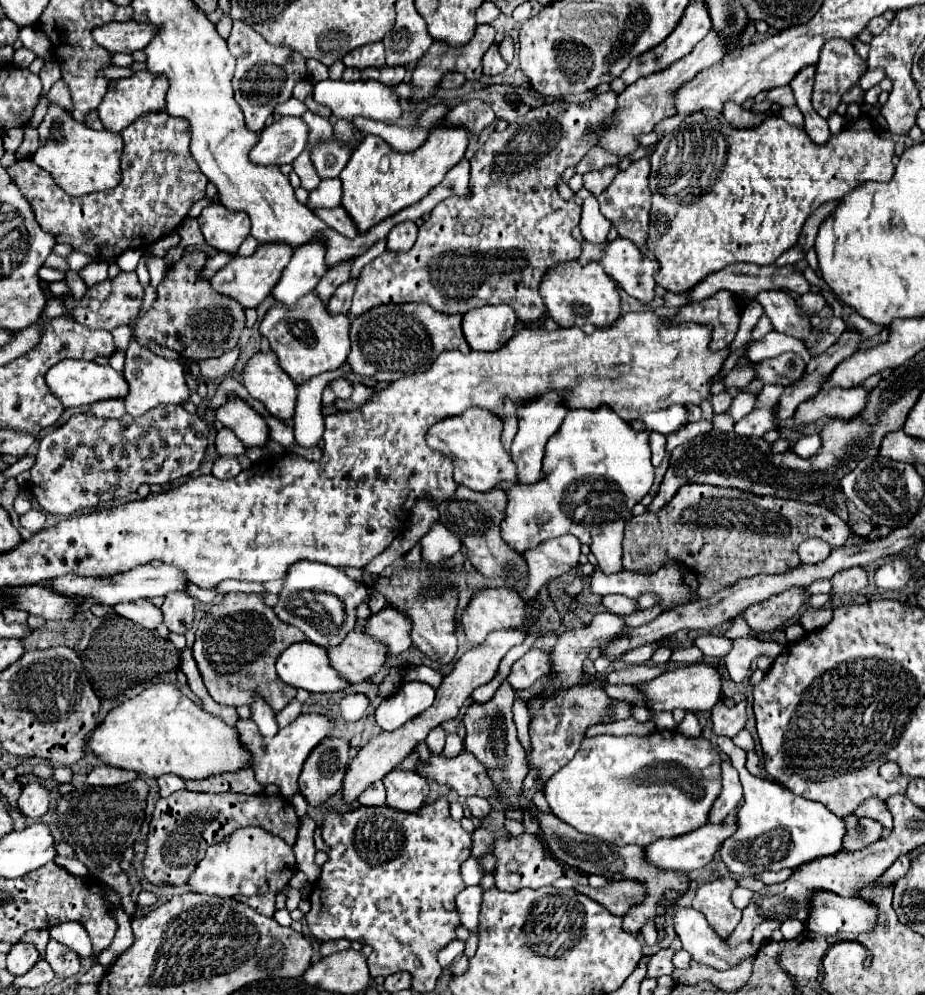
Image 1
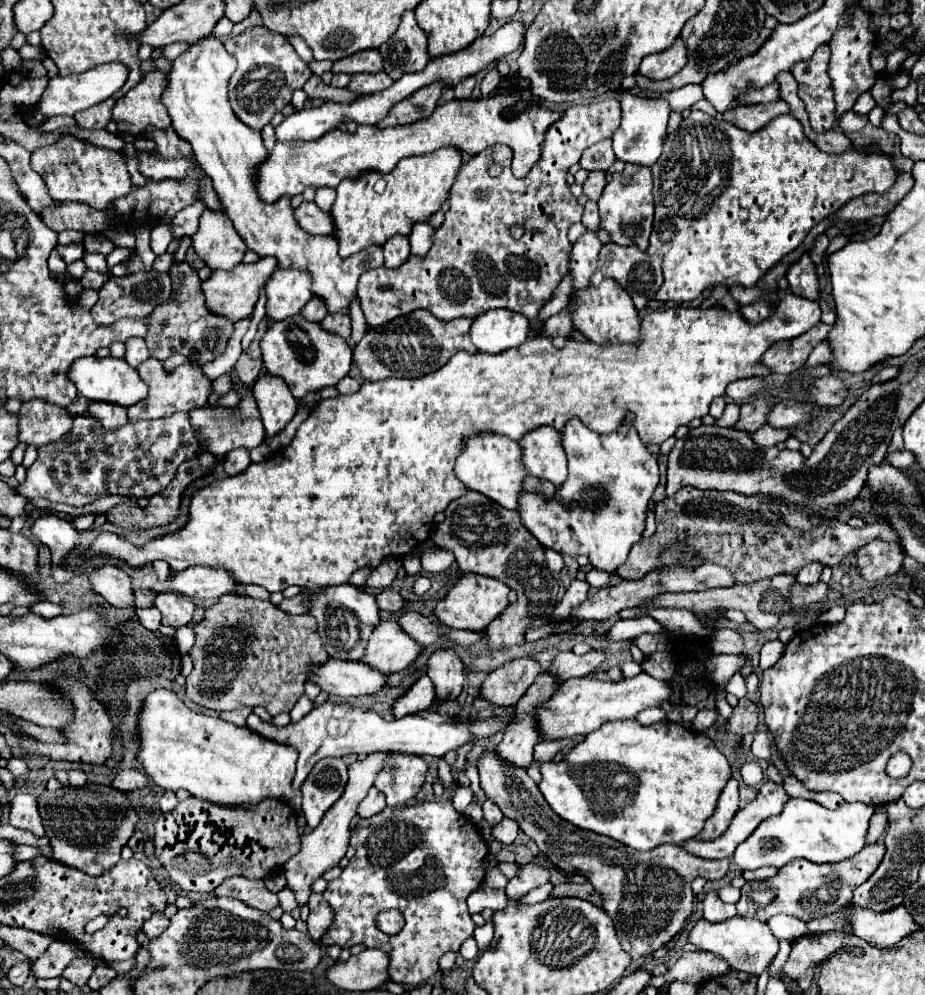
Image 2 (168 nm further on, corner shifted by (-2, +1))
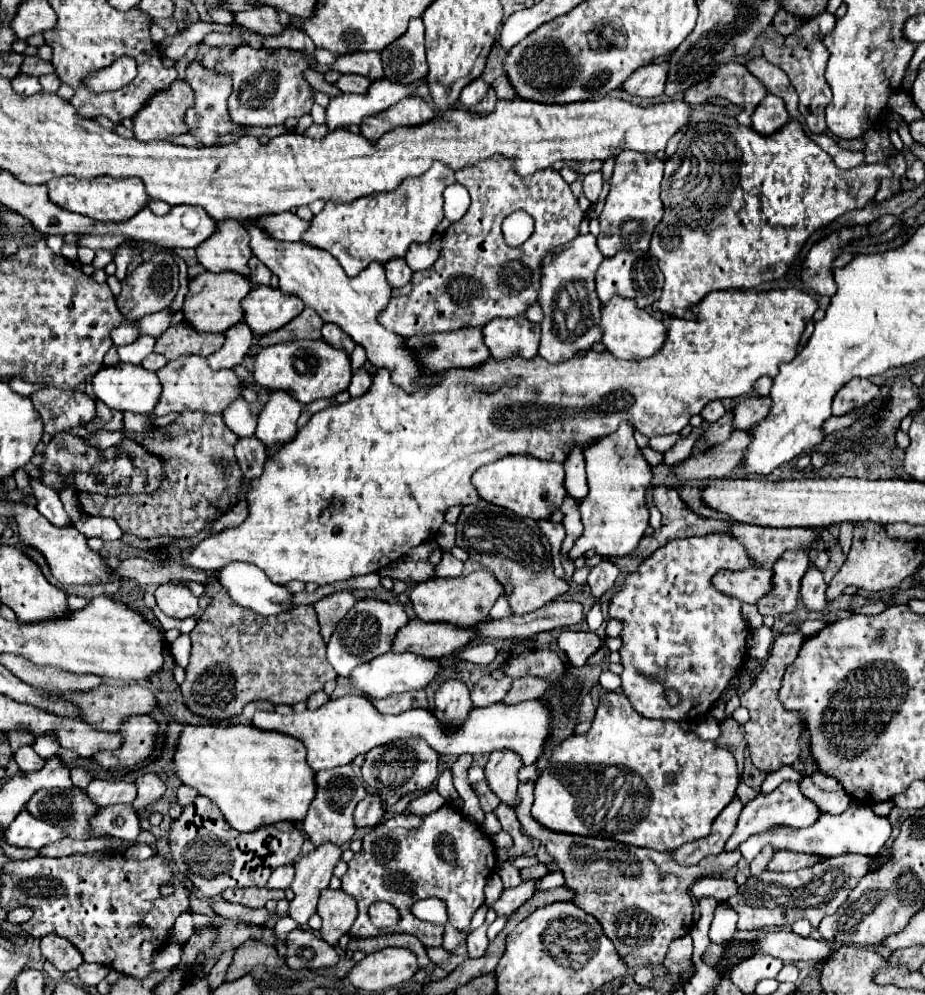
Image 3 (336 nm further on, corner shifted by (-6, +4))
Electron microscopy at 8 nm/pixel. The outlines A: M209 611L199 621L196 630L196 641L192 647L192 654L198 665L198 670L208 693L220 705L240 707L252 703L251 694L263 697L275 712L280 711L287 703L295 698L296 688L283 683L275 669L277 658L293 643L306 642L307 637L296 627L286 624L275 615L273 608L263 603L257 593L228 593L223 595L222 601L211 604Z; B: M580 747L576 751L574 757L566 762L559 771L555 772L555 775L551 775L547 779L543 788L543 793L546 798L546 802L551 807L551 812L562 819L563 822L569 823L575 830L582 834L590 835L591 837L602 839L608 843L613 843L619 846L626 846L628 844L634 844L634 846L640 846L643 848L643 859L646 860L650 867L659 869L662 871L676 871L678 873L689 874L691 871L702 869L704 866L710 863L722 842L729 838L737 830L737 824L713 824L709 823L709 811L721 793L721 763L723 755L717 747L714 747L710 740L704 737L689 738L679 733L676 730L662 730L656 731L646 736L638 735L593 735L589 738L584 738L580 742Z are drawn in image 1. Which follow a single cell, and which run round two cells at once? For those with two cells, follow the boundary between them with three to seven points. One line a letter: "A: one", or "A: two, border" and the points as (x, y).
A: one
B: two, border (708, 821), (706, 824), (685, 834), (658, 838), (643, 848)

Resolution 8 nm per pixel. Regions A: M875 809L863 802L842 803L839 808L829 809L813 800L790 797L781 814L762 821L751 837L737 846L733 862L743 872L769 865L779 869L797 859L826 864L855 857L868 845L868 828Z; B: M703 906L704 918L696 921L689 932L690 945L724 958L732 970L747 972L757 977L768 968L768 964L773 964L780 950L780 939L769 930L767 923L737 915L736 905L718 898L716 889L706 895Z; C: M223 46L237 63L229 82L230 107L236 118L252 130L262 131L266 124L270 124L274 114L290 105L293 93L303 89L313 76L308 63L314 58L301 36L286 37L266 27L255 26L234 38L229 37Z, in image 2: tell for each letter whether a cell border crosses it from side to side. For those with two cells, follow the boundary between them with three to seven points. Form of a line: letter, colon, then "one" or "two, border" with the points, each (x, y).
A: one
B: two, border (737, 915), (717, 923), (703, 919)
C: two, border (287, 37), (290, 45), (307, 63)

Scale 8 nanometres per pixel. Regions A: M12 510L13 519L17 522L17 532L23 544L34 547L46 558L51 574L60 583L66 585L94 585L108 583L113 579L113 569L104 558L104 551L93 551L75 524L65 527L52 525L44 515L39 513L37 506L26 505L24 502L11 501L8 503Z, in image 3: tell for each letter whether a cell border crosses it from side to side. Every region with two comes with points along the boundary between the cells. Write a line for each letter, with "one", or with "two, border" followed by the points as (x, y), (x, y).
A: one

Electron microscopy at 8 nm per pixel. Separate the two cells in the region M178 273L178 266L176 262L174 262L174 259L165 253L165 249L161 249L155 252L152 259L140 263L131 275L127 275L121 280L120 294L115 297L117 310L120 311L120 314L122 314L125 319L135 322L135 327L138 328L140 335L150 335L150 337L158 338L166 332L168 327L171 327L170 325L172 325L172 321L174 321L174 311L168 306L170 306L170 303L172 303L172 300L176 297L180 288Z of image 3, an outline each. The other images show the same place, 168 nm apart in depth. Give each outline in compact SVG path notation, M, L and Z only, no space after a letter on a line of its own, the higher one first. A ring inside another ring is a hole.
M165 249L158 250L152 259L140 263L131 275L121 280L120 294L115 297L117 310L125 319L136 322L146 315L167 309L180 288L178 273L178 266L174 259L165 253Z
M167 307L155 314L149 314L135 322L135 327L138 328L140 335L150 335L150 337L158 338L163 335L168 327L171 327L174 321L174 311Z

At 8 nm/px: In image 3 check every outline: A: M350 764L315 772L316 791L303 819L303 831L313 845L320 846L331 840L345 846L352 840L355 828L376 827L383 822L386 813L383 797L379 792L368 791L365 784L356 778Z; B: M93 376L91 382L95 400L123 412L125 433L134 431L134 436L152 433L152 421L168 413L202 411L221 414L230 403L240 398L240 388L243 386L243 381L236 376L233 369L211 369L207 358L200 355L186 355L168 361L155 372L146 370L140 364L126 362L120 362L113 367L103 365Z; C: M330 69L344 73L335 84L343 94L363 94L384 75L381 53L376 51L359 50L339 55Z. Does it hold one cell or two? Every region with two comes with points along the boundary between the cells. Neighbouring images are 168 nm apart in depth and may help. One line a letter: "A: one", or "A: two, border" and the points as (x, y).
A: two, border (368, 791), (353, 811), (355, 827)
B: two, border (155, 372), (160, 391), (152, 410), (146, 413), (129, 410), (123, 412)
C: two, border (344, 73), (357, 73), (375, 80)

